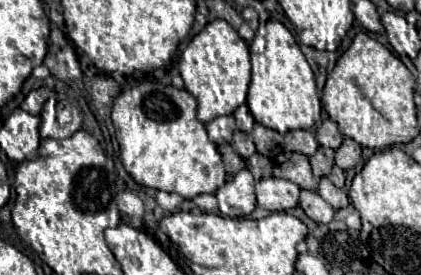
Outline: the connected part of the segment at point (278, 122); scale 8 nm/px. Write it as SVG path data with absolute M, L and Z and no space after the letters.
M262 23L250 41L252 55L252 81L248 91L248 107L254 119L284 135L292 129L310 129L321 117L321 98L316 79L308 61L304 59L294 35L280 23Z

